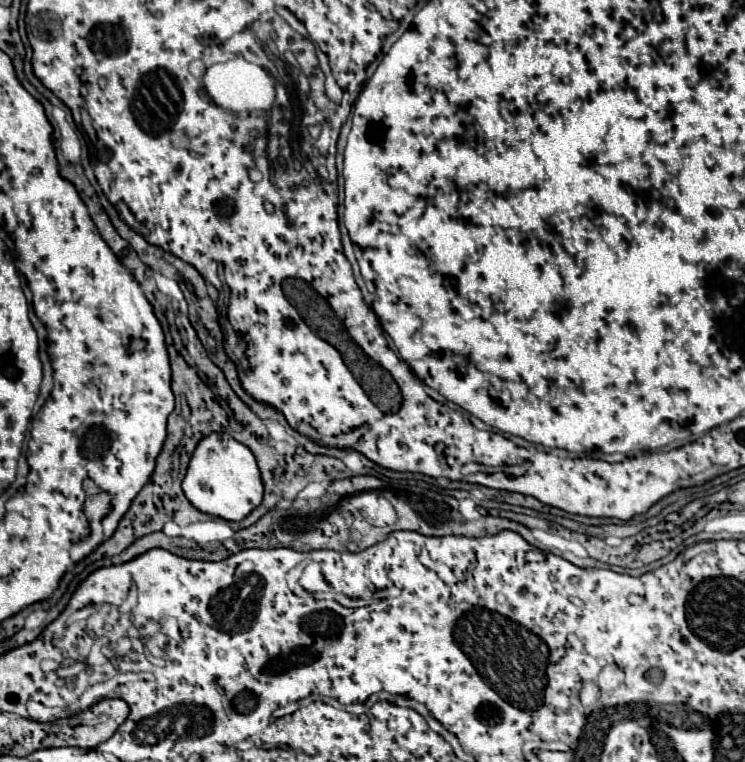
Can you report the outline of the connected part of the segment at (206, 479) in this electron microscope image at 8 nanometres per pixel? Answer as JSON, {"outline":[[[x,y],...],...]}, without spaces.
{"outline":[[[213,432],[197,444],[181,486],[197,510],[229,522],[241,522],[263,500],[263,482],[253,452],[229,434]]]}

